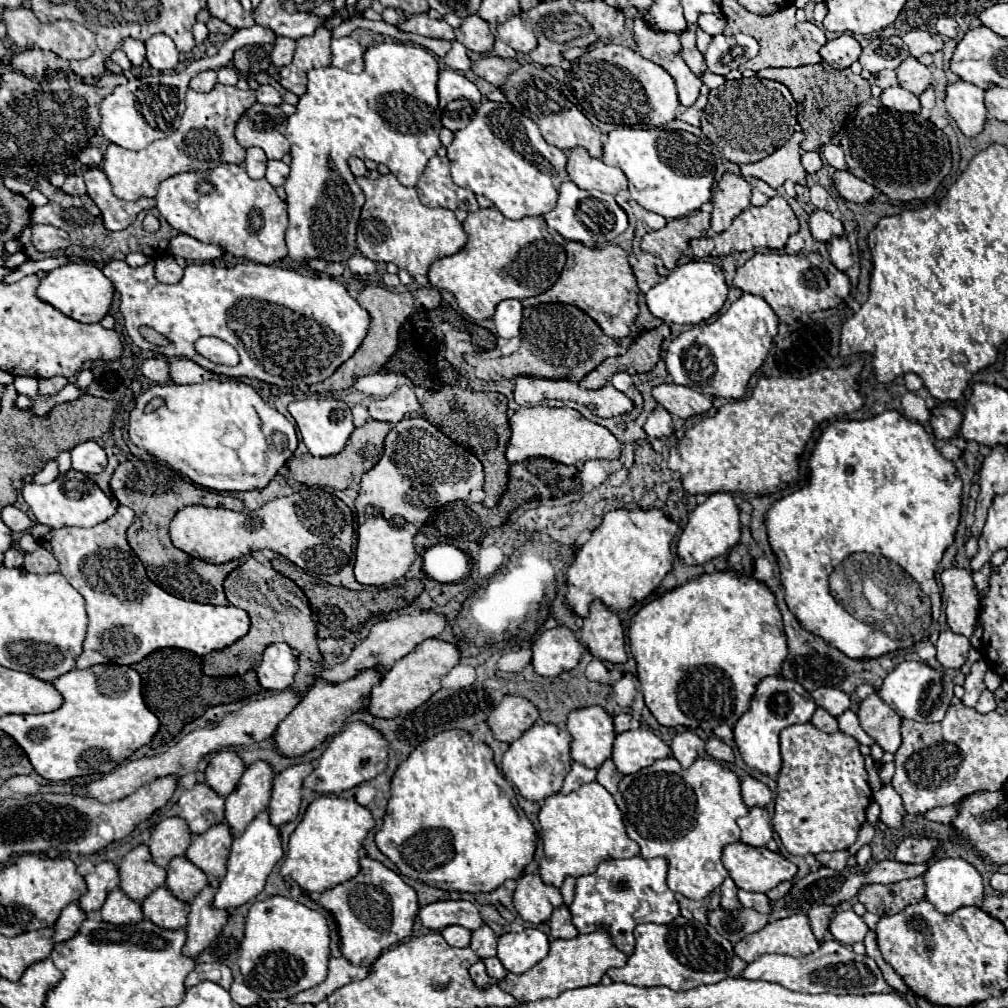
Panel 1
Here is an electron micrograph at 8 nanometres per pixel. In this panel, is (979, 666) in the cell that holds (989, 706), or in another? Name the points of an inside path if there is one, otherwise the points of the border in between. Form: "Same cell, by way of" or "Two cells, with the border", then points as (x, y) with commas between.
Two cells, with the border (975, 707), (975, 704), (979, 701), (980, 695), (983, 693), (983, 690), (986, 689)

